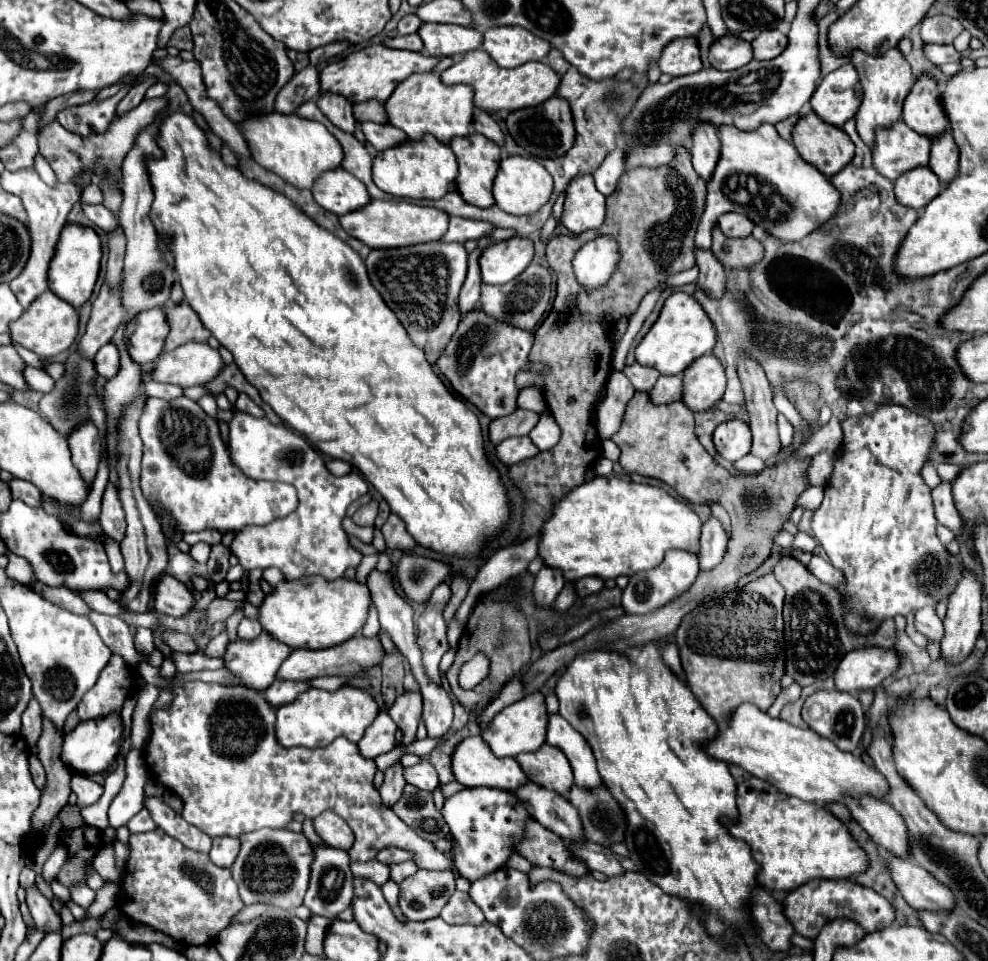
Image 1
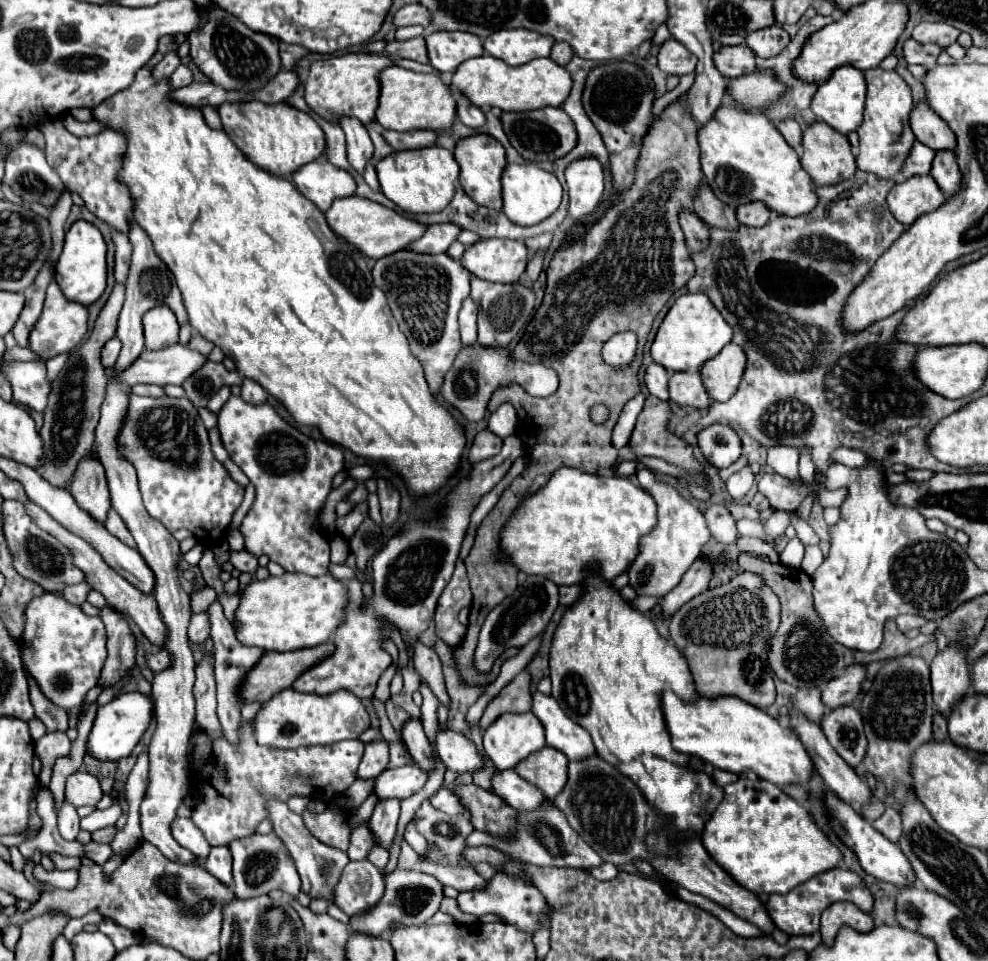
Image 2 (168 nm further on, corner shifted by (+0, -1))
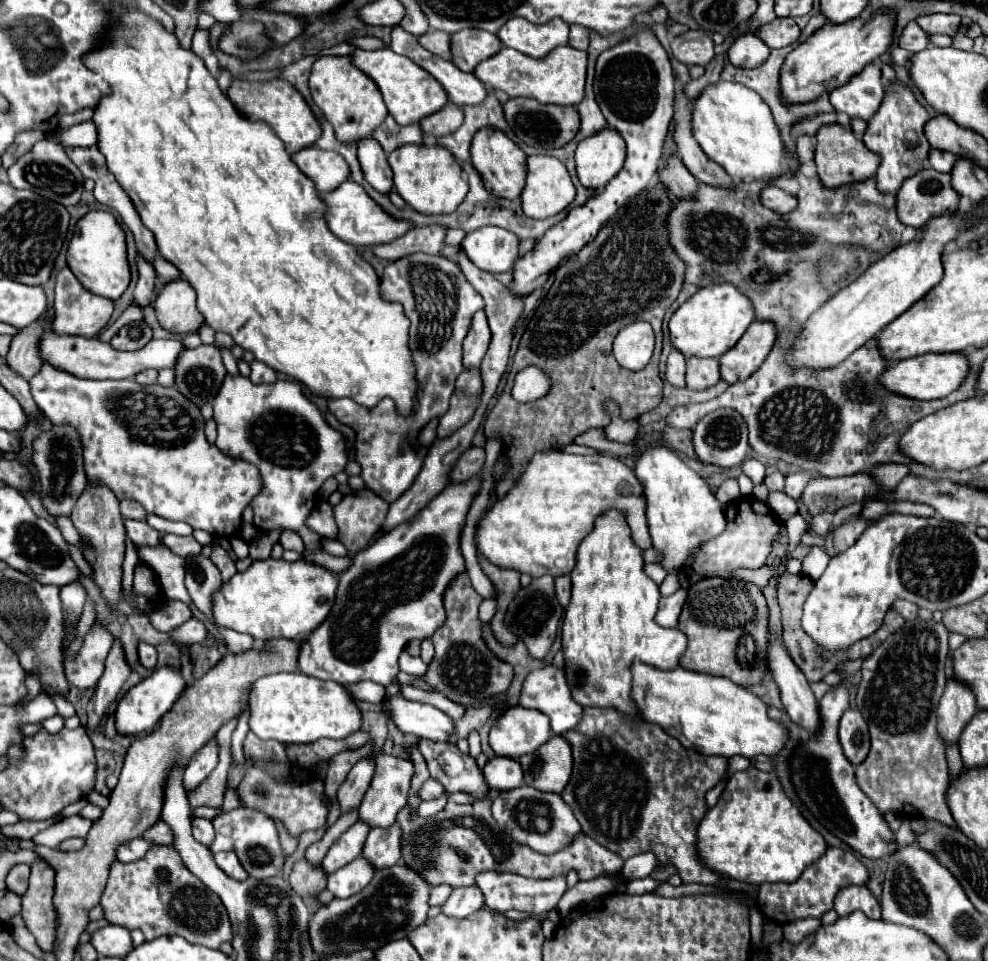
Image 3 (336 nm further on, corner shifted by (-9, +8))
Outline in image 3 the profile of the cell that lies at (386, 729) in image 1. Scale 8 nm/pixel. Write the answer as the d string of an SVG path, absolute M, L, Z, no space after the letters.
M363 757L353 765L353 769L347 775L347 781L337 791L341 813L345 813L353 807L359 807L361 797L365 795L367 787L373 781L373 775L375 775L375 759L373 757Z

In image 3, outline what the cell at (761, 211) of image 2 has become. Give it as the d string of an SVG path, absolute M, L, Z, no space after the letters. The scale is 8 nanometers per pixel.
M765 185L761 189L761 203L771 209L771 211L777 211L781 215L793 211L797 207L797 199L789 193L785 193L783 189L775 187L775 185Z

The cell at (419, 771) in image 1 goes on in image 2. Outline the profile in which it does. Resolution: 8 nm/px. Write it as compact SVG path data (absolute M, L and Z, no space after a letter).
M406 764L394 770L380 772L380 776L374 780L372 794L378 798L378 802L388 798L404 800L414 792L418 792L426 784L426 780L428 780L426 772L422 772L416 764Z

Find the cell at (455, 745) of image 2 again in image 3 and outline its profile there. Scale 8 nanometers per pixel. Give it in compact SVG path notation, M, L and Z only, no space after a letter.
M401 695L385 699L383 703L385 709L391 713L391 719L395 721L397 729L401 729L403 733L441 743L449 743L451 737L457 735L455 721L433 705L409 701Z

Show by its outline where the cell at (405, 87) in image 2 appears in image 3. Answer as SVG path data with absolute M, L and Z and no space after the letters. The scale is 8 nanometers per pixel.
M389 47L387 49L377 49L377 51L355 49L353 51L353 61L363 73L367 73L377 83L377 87L383 95L383 101L389 109L389 115L399 125L419 123L423 117L427 117L431 113L437 113L441 107L445 107L449 103L449 97L447 97L445 89L441 87L441 83L437 83L437 79L431 73L427 73L425 69L415 65L411 59L393 53Z

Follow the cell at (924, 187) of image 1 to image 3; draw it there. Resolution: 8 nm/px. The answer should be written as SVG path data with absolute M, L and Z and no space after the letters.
M921 169L913 177L905 179L901 189L897 191L897 213L899 213L899 219L905 225L911 225L911 227L917 227L917 229L923 227L931 217L955 213L957 207L959 207L959 195L951 187L951 175L949 173L939 173L935 169Z

